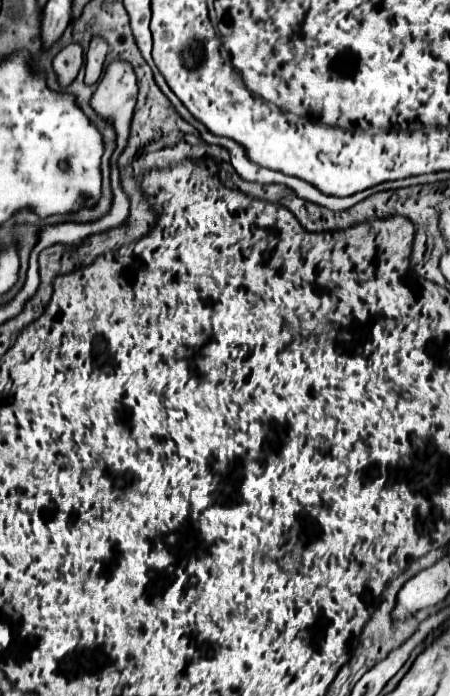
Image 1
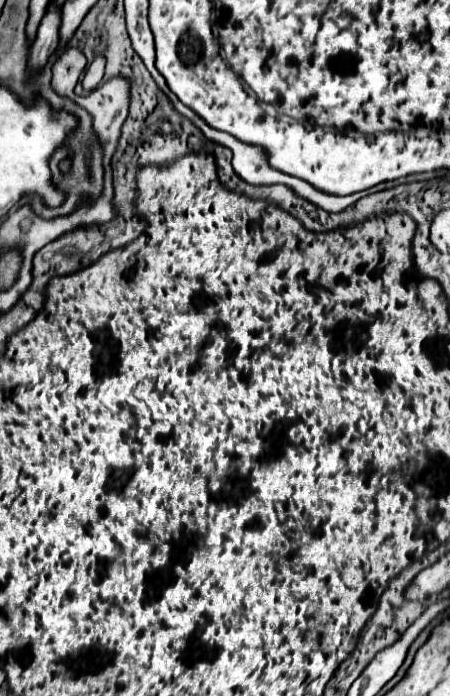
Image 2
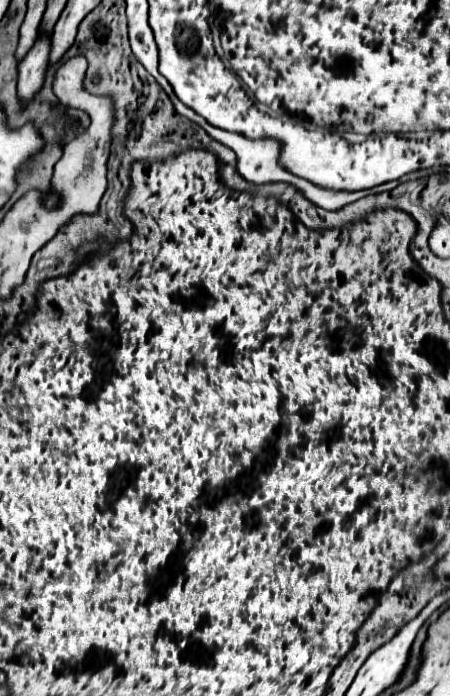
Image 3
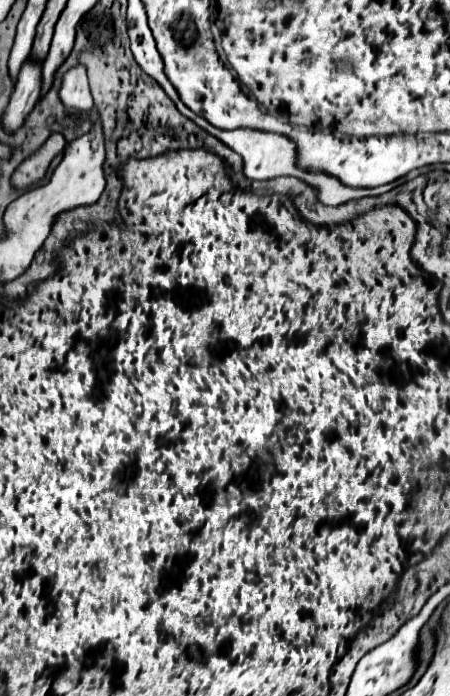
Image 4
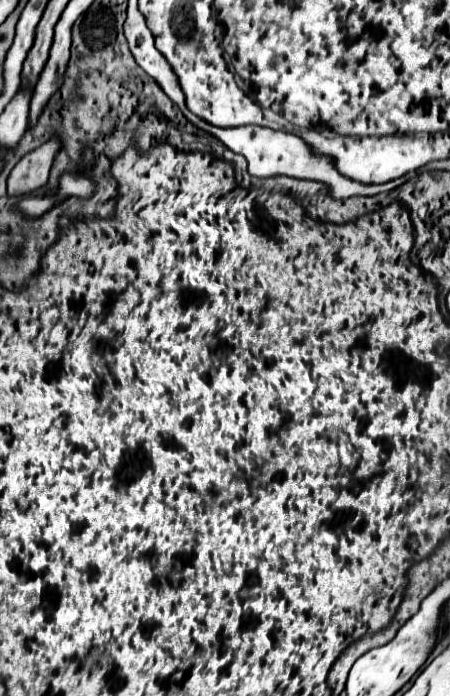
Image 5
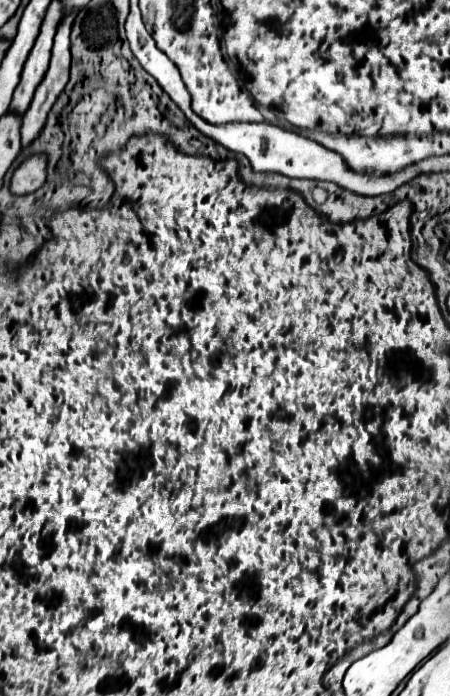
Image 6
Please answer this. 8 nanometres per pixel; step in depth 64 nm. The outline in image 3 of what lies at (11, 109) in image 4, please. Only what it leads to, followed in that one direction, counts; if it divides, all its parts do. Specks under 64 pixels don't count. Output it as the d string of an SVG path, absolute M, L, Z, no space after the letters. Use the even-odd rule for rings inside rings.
M40 32L36 44L28 50L26 58L20 62L18 94L20 94L22 102L34 98L34 94L42 88L44 72L46 72L48 60L50 60L50 46L52 46L52 36L46 32Z

